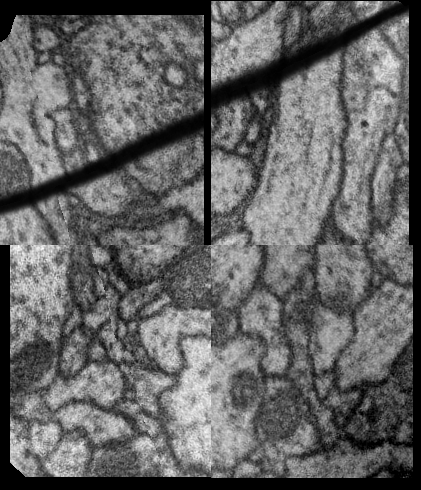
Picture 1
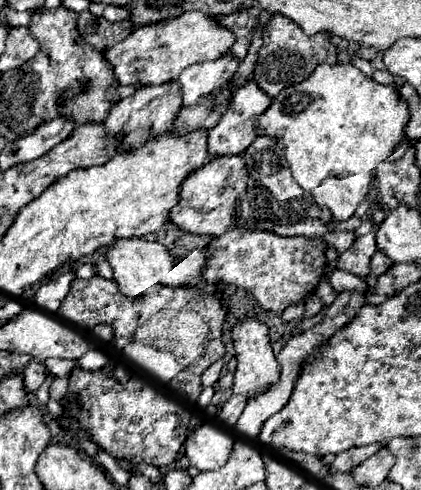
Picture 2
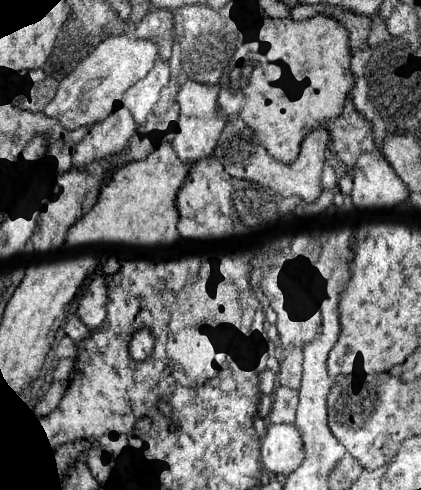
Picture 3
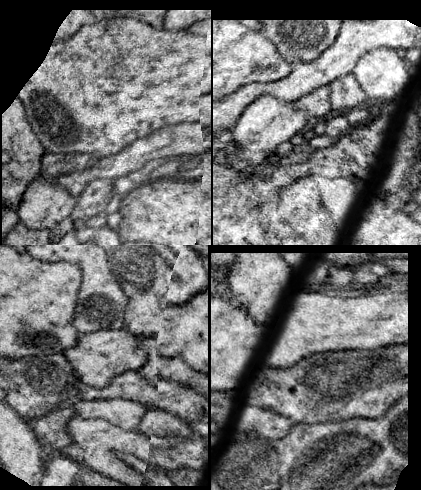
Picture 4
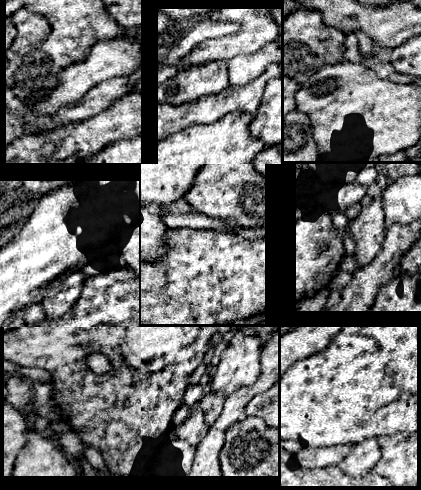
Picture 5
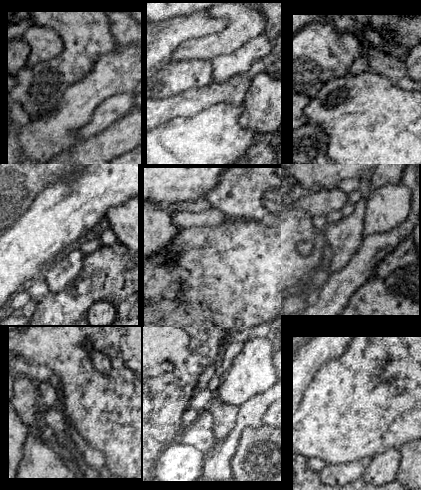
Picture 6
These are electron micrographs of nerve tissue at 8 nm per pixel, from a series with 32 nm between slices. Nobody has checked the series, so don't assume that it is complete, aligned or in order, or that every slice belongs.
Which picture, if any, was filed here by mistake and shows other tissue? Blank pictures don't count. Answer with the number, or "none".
none

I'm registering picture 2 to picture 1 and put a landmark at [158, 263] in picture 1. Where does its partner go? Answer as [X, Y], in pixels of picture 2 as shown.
[293, 243]

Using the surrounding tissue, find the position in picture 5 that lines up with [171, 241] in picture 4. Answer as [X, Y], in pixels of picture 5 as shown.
[247, 252]

